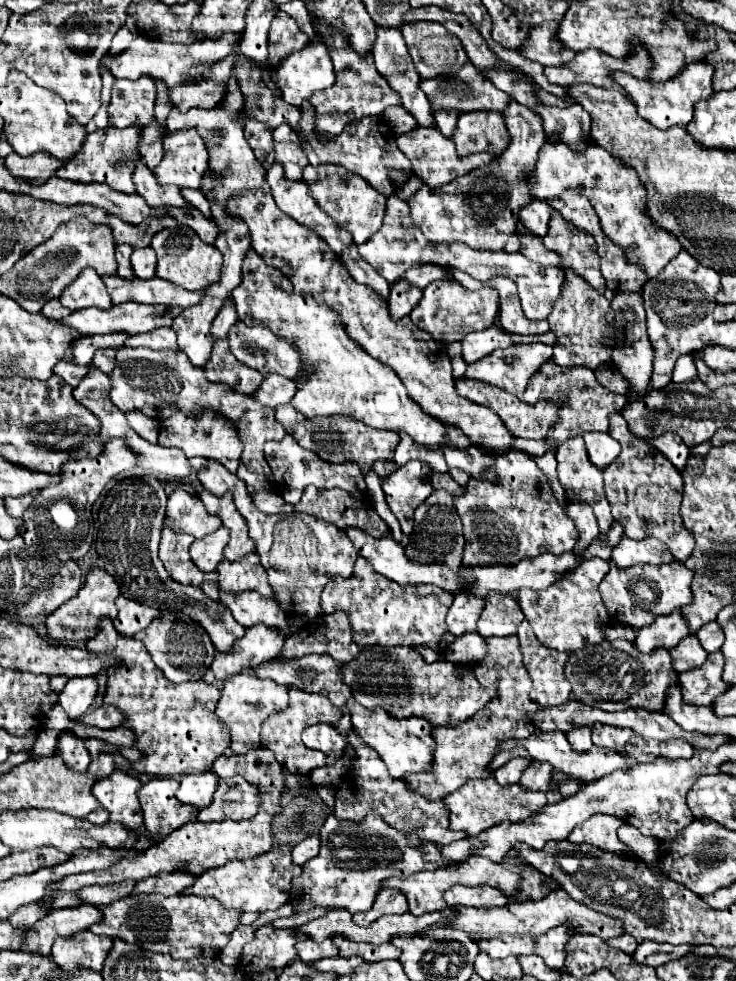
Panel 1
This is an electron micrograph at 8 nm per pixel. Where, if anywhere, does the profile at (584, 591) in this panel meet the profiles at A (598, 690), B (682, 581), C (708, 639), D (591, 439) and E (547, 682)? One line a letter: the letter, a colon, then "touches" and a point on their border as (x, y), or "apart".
A: touches (587, 646)
B: touches (601, 596)
C: apart
D: apart
E: touches (540, 641)

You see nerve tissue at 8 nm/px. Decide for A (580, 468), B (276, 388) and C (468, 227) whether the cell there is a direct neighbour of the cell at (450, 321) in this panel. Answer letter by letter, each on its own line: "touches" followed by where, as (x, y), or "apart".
A: apart
B: apart
C: apart

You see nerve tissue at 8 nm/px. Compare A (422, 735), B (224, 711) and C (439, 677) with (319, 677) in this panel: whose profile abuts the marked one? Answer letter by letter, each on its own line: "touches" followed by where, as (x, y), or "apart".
A: touches (348, 706)
B: touches (268, 679)
C: touches (345, 683)

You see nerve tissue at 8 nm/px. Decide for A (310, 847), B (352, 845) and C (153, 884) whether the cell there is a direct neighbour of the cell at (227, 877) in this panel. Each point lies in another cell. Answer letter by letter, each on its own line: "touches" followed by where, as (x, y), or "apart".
A: touches (292, 859)
B: touches (292, 883)
C: touches (191, 884)

